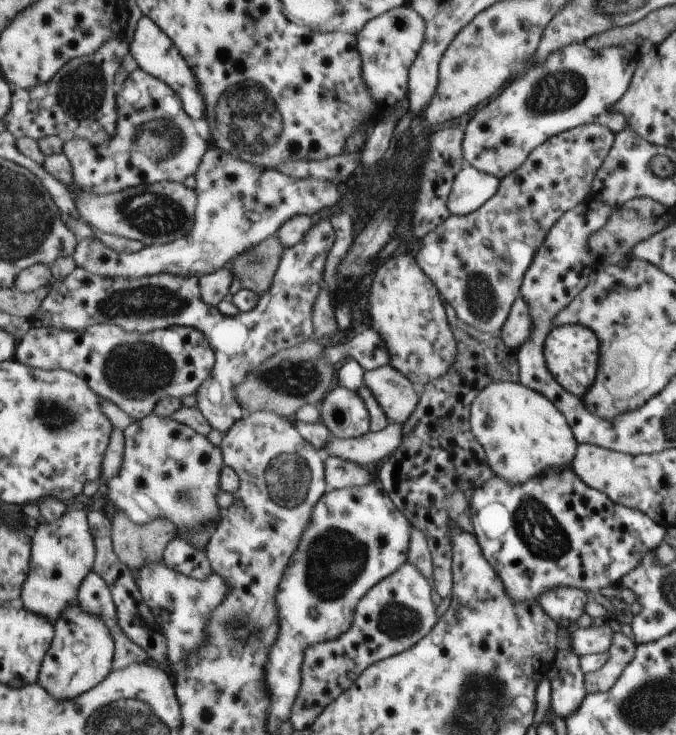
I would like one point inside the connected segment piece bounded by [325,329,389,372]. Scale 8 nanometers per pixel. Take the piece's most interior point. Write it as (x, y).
(367, 348)

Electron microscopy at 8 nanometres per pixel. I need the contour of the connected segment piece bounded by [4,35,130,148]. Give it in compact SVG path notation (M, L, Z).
M123 35L98 53L71 61L51 82L34 89L19 88L14 94L14 107L4 119L9 132L16 139L31 137L38 142L45 137L60 136L66 143L80 138L98 148L109 144L118 133L120 121L117 75L129 54L130 47Z

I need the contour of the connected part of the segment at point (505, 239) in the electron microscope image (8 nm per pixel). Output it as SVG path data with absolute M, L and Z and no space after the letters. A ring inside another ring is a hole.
M598 124L575 127L565 133L551 137L549 141L544 142L529 154L529 159L525 162L525 165L522 165L520 169L514 170L509 176L500 180L500 187L496 195L492 196L481 208L465 216L451 215L443 224L440 224L434 231L427 233L423 237L422 248L420 248L416 256L416 260L421 270L429 276L430 281L434 284L434 287L437 288L440 298L445 299L445 302L455 311L456 317L459 320L462 320L466 325L473 327L480 333L487 333L488 335L500 333L508 323L508 317L512 312L513 303L517 301L517 298L520 296L523 275L531 265L533 256L544 243L550 228L560 219L560 216L589 199L598 170L604 165L604 159L609 155L609 149L613 146L615 141L616 135L614 135L612 131L607 130L604 126Z

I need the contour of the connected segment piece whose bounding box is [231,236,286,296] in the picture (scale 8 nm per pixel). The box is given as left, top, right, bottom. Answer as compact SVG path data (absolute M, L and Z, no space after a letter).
M279 236L270 237L257 245L248 253L243 253L231 265L236 278L242 283L243 289L252 290L260 296L272 289L286 248Z

